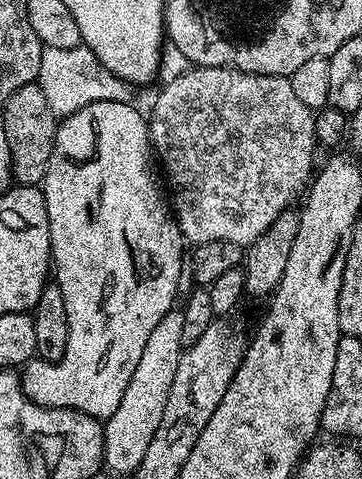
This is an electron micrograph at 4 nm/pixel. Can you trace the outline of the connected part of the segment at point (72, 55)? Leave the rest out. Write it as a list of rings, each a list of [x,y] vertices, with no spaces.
[[[82,45],[73,49],[53,49],[44,47],[41,53],[41,69],[37,80],[41,93],[53,109],[56,120],[62,121],[68,115],[77,113],[77,109],[85,109],[85,105],[93,105],[93,101],[121,101],[128,102],[132,97],[132,84],[121,77],[109,73],[105,65],[97,61],[97,57]]]

